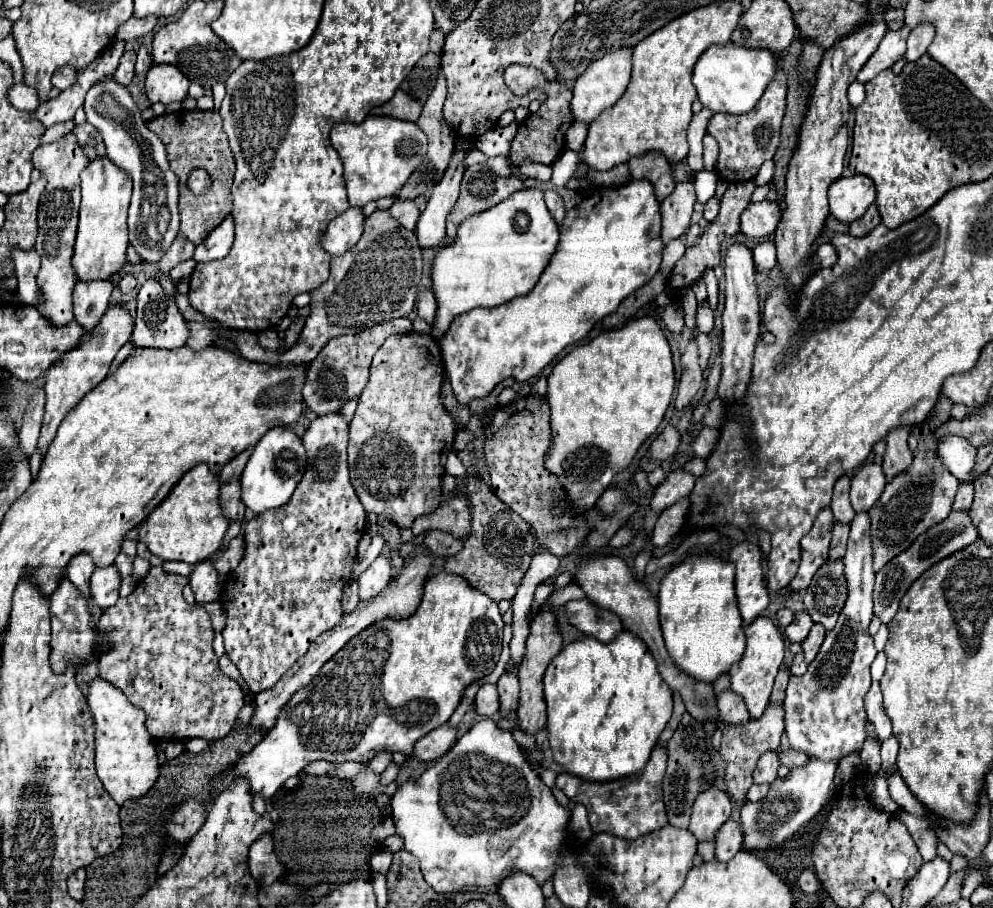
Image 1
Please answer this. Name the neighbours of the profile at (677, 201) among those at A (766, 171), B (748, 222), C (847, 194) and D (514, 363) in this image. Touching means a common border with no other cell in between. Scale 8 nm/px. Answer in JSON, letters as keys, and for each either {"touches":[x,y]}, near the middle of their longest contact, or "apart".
{"A":"apart","B":"apart","C":"apart","D":{"touches":[660,224]}}

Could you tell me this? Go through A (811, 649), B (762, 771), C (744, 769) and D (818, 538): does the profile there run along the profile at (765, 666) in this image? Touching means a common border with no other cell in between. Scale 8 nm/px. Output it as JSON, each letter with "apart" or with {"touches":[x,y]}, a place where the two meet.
{"A":"apart","B":"apart","C":{"touches":[762,714]},"D":"apart"}

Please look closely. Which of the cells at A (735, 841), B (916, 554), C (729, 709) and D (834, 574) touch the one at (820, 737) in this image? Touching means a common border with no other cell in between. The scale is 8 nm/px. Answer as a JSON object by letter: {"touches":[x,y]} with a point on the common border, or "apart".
{"A":"apart","B":{"touches":[872,593]},"C":"apart","D":{"touches":[846,596]}}

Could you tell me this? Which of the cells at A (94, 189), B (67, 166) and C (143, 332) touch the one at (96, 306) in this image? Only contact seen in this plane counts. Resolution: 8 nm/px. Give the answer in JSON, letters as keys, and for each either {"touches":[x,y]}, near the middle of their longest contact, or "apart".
{"A":{"touches":[95,280]},"B":{"touches":[72,300]},"C":"apart"}

